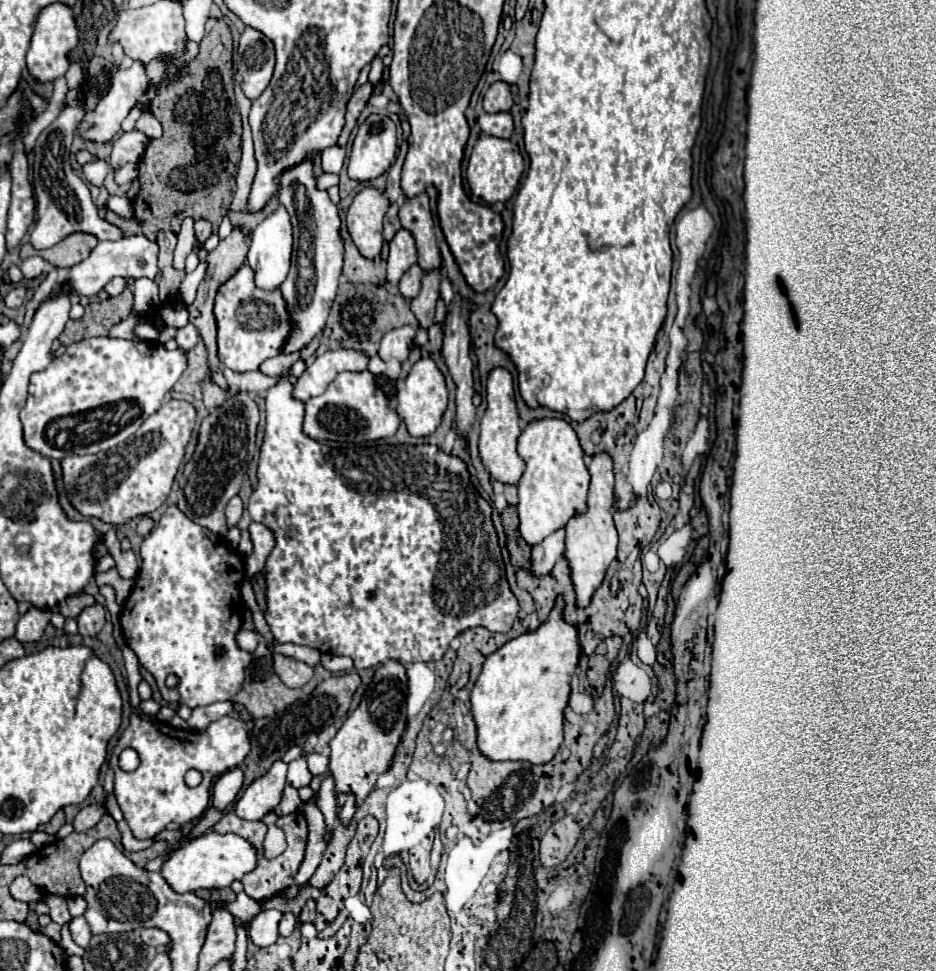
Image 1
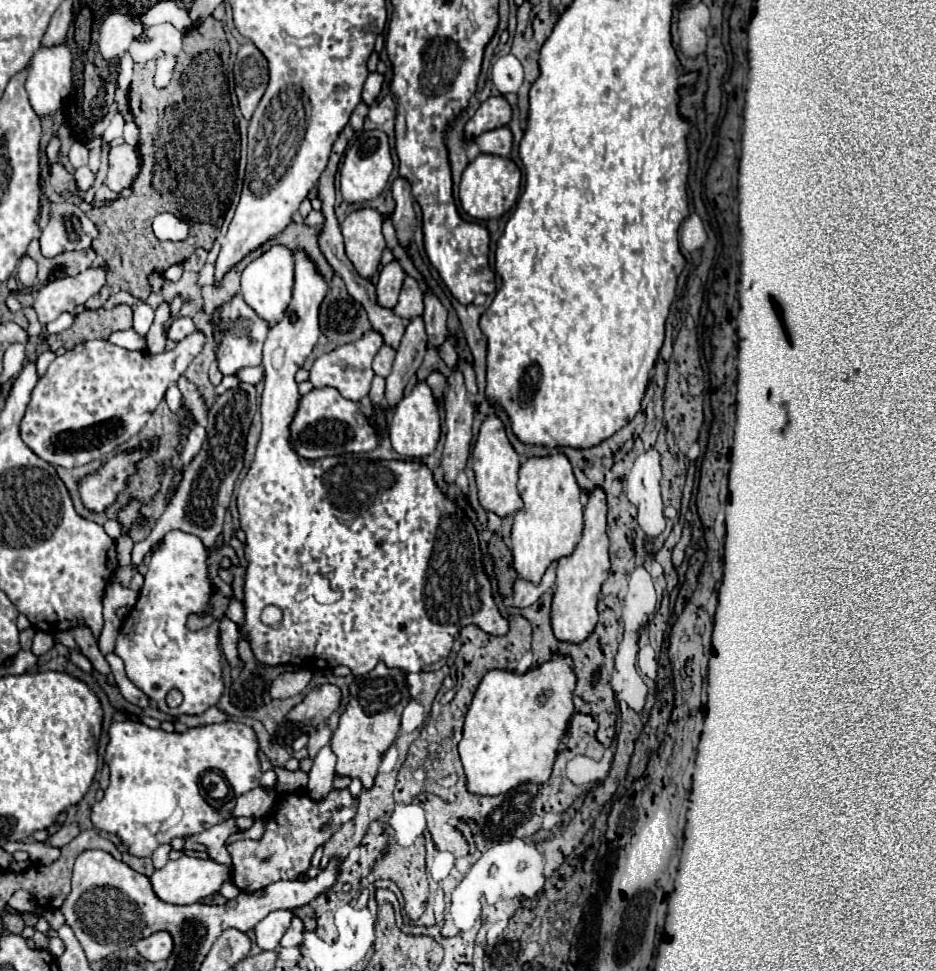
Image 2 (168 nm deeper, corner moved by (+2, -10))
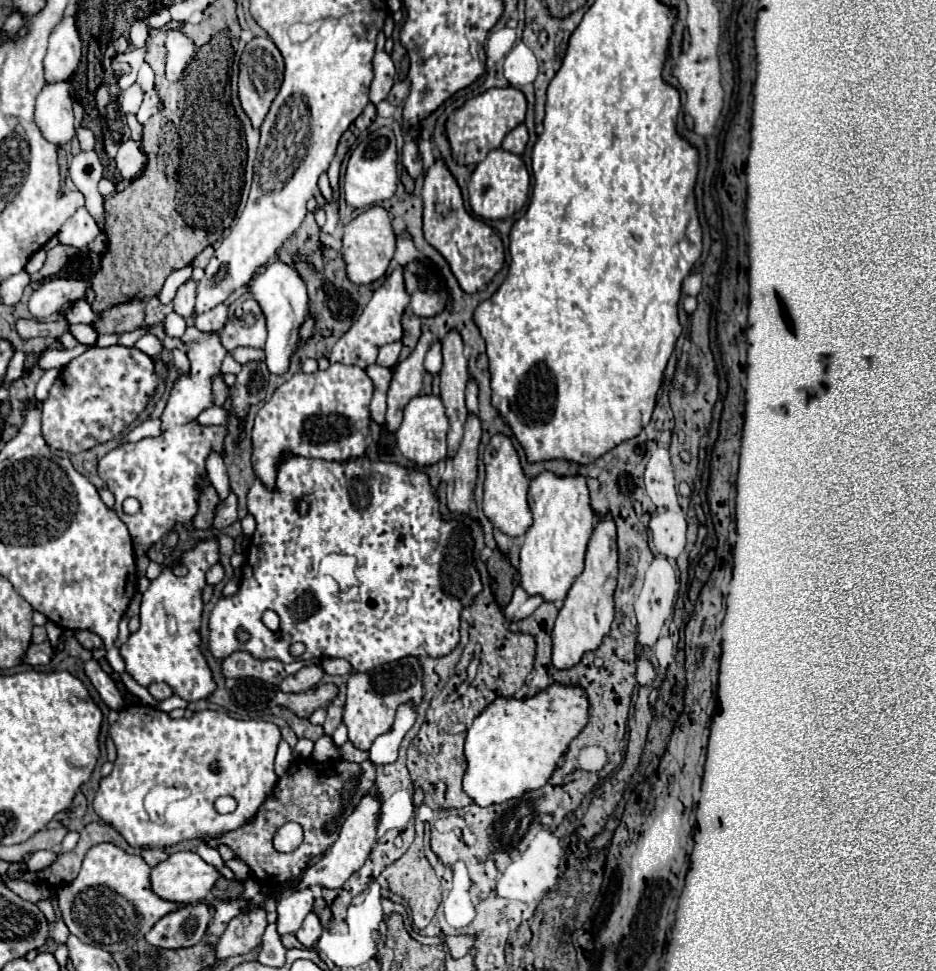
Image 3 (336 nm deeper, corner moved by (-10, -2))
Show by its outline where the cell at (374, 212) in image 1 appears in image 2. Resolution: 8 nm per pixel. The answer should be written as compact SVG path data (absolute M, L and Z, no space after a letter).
M361 207L345 217L343 237L345 251L361 277L369 279L377 273L385 239L381 235L383 217L371 207Z

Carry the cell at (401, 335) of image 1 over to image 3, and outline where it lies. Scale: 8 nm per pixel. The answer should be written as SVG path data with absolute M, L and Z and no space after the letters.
M395 341L395 343L389 343L389 345L383 345L379 349L379 357L377 357L377 365L381 367L393 367L397 363L397 357L401 353L401 343Z

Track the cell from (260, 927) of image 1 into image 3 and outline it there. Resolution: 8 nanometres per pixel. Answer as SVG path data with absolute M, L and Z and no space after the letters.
M297 889L291 893L285 893L277 901L277 931L279 935L287 933L297 933L299 925L303 925L303 919L307 913L313 911L313 891L307 889Z

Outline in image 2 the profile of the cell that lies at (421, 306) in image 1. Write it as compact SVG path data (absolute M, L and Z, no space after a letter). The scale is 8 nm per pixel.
M415 317L409 321L409 325L405 329L405 335L397 349L393 371L387 377L385 399L391 407L397 405L397 401L403 397L403 389L405 389L409 377L423 363L425 347L427 347L427 333L425 333L425 325L423 325L423 317Z

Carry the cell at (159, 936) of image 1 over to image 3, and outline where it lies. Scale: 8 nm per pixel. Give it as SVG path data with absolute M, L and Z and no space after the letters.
M205 901L187 903L183 909L171 911L161 917L145 939L163 949L181 949L193 947L203 941L207 925L211 923L211 911Z

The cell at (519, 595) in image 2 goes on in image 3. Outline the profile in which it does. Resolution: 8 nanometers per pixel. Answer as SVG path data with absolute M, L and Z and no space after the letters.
M519 585L515 587L513 591L513 597L511 597L511 603L503 609L503 615L507 617L507 621L519 621L519 619L525 619L529 617L539 605L541 605L541 597L529 597L525 593L525 589Z

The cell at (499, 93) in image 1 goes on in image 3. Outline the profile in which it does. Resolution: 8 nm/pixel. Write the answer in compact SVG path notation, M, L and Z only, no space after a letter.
M505 87L505 89L487 89L483 93L479 93L477 97L465 101L459 109L455 109L447 123L445 123L445 137L449 139L451 145L451 155L459 165L465 167L475 167L479 165L479 161L483 161L487 157L489 151L501 147L503 137L515 129L517 125L521 125L525 121L525 113L527 113L527 101L523 91L515 89L515 87Z

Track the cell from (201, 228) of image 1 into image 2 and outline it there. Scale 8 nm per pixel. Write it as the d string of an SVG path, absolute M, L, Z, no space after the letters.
M197 249L187 261L185 261L185 269L187 271L201 271L207 259L207 251L205 249Z

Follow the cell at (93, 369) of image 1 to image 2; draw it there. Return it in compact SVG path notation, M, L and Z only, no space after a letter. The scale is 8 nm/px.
M195 331L195 333L191 333L189 337L185 337L183 341L179 341L173 351L165 351L165 353L159 353L159 355L149 353L149 351L141 351L141 353L139 353L139 351L127 351L127 349L121 349L121 347L109 343L109 341L85 341L85 343L81 343L81 345L75 345L75 347L69 349L63 357L57 357L57 359L49 365L47 373L37 381L37 385L35 385L35 389L33 389L33 393L31 393L27 411L25 411L25 415L23 415L23 419L21 419L21 425L19 425L19 429L21 429L21 439L25 441L25 445L27 445L37 457L45 459L45 461L51 463L51 465L59 465L59 467L81 467L81 465L87 465L87 463L91 463L91 461L101 461L101 459L105 459L105 457L107 457L109 453L113 453L119 445L123 445L125 441L129 441L131 437L135 437L135 435L145 427L145 423L147 423L147 419L151 417L151 413L153 413L153 411L159 407L159 403L163 401L163 397L165 397L169 385L177 383L177 379L185 373L185 369L191 365L191 361L201 353L203 343L205 343L205 337L203 337L199 331Z

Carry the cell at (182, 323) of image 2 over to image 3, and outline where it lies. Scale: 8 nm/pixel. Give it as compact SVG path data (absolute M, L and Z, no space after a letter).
M193 279L185 281L185 283L177 289L177 295L175 295L175 299L173 299L175 311L177 311L181 317L185 317L185 319L189 319L191 313L193 313L193 305L195 305L195 287L197 287L197 283L195 283Z

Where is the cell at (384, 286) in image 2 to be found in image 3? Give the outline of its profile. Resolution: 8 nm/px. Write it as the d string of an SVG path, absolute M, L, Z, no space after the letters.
M397 267L397 269L385 279L385 283L373 293L371 301L367 303L367 307L365 307L365 311L361 313L361 317L357 319L357 323L335 343L329 361L331 361L331 363L357 365L357 367L361 367L361 369L365 369L367 365L373 365L375 359L377 359L379 347L383 347L385 343L401 341L401 337L403 337L401 317L403 317L403 311L405 311L407 305L409 305L409 295L407 295L405 285L403 285L403 271L401 271L401 267Z

